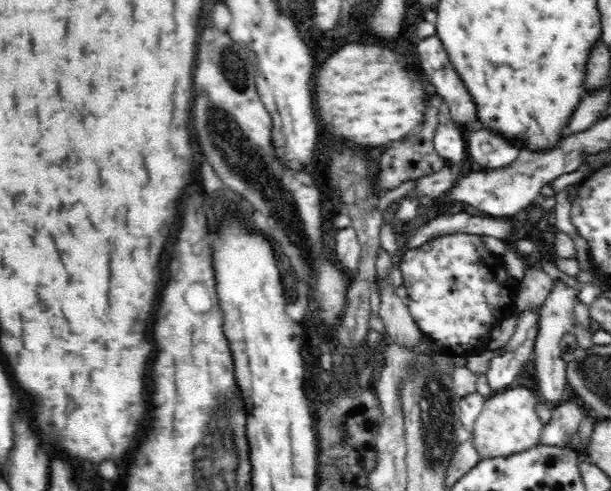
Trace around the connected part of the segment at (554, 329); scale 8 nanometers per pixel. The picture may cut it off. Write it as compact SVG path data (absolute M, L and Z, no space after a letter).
M555 280L555 290L549 292L549 296L545 298L543 308L541 308L539 332L535 340L532 360L538 374L539 395L549 405L551 405L551 402L561 400L565 387L568 386L566 377L567 361L561 358L562 351L559 347L562 336L565 333L570 333L572 336L575 335L578 344L581 344L583 348L591 348L593 340L595 340L595 336L589 331L585 331L575 320L575 315L573 315L573 296L575 296L575 293L573 293L573 289L570 286L563 283L562 280Z

